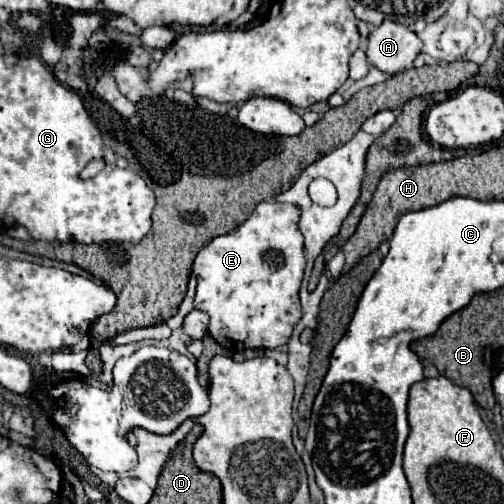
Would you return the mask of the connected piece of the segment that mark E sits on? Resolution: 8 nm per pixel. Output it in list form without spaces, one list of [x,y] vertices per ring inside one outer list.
[[[260,202],[252,216],[236,230],[216,236],[196,256],[192,272],[198,278],[198,290],[194,308],[204,310],[210,316],[208,334],[226,350],[246,348],[278,348],[288,342],[294,326],[298,324],[300,300],[298,290],[304,276],[304,238],[298,232],[298,208],[280,202]]]

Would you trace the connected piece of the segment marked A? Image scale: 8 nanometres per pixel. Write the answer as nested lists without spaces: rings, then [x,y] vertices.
[[[384,20],[368,36],[368,62],[382,72],[396,74],[412,68],[414,58],[422,50],[418,34],[408,30],[404,24]]]

